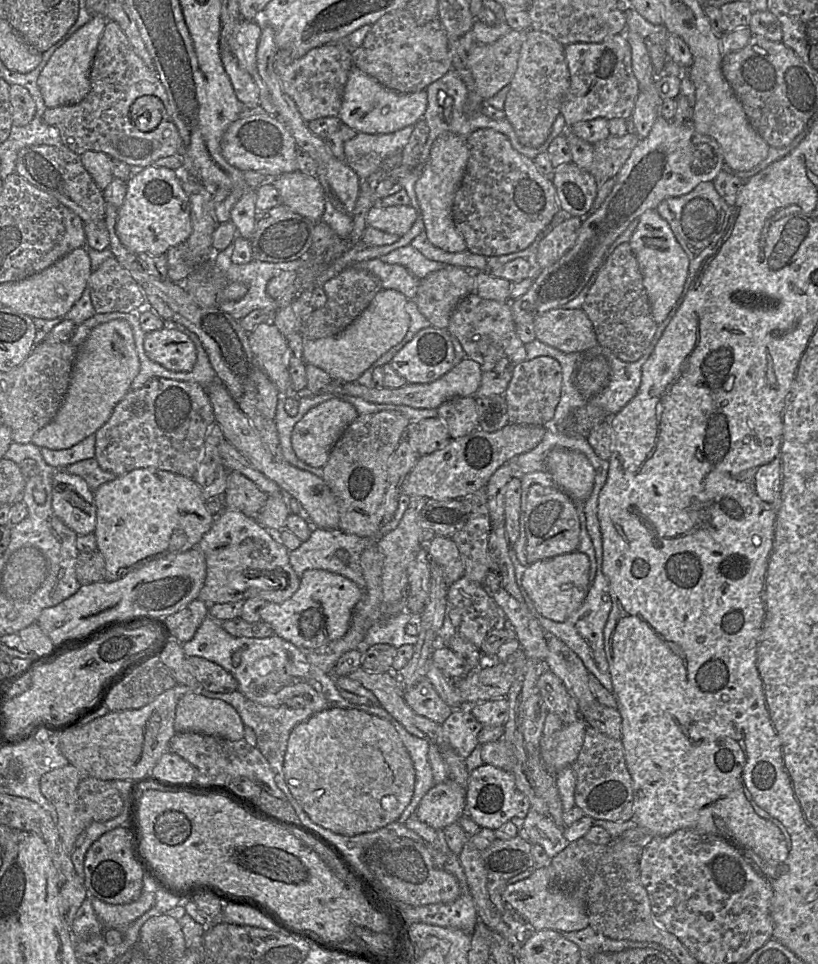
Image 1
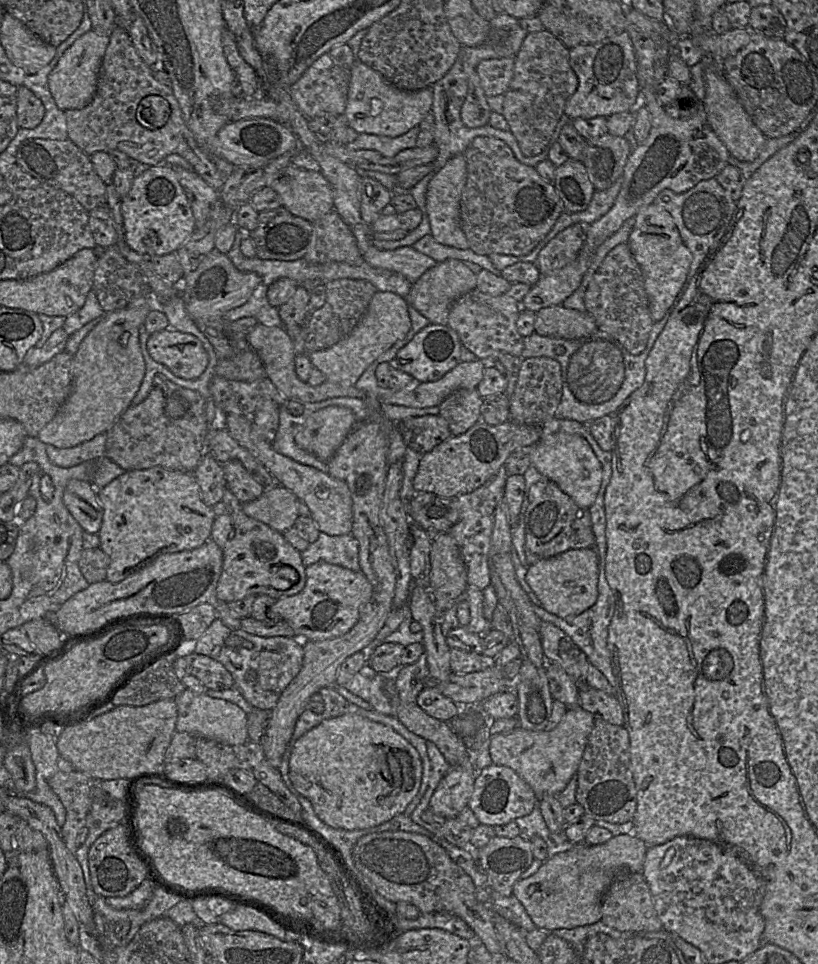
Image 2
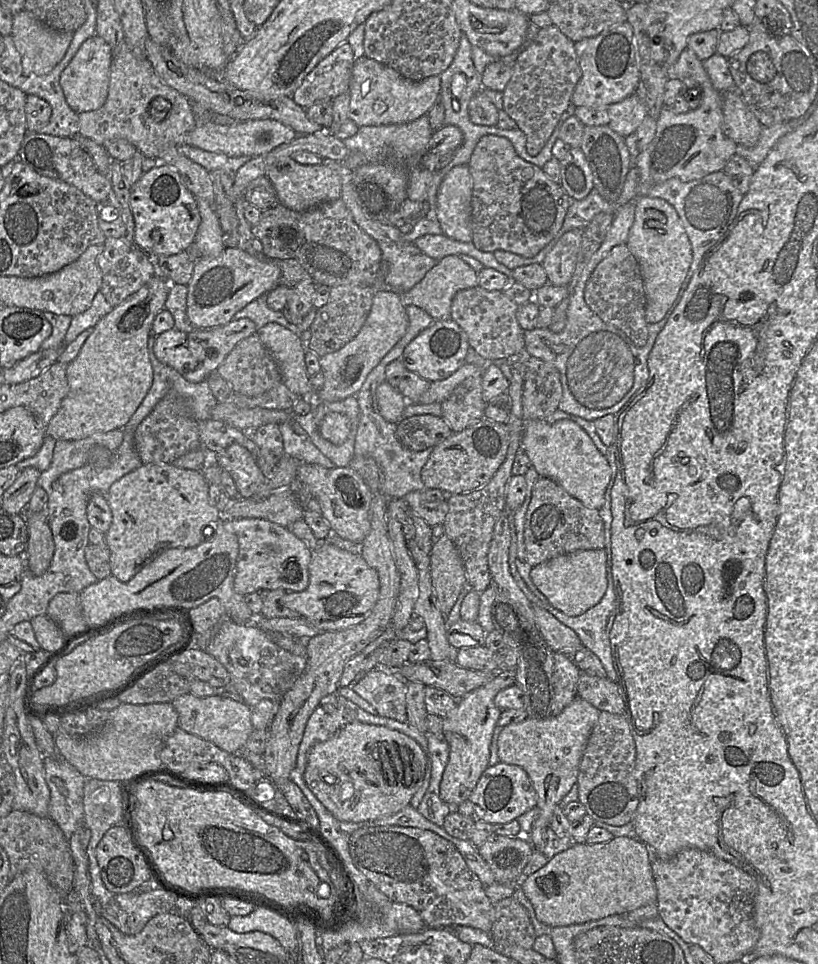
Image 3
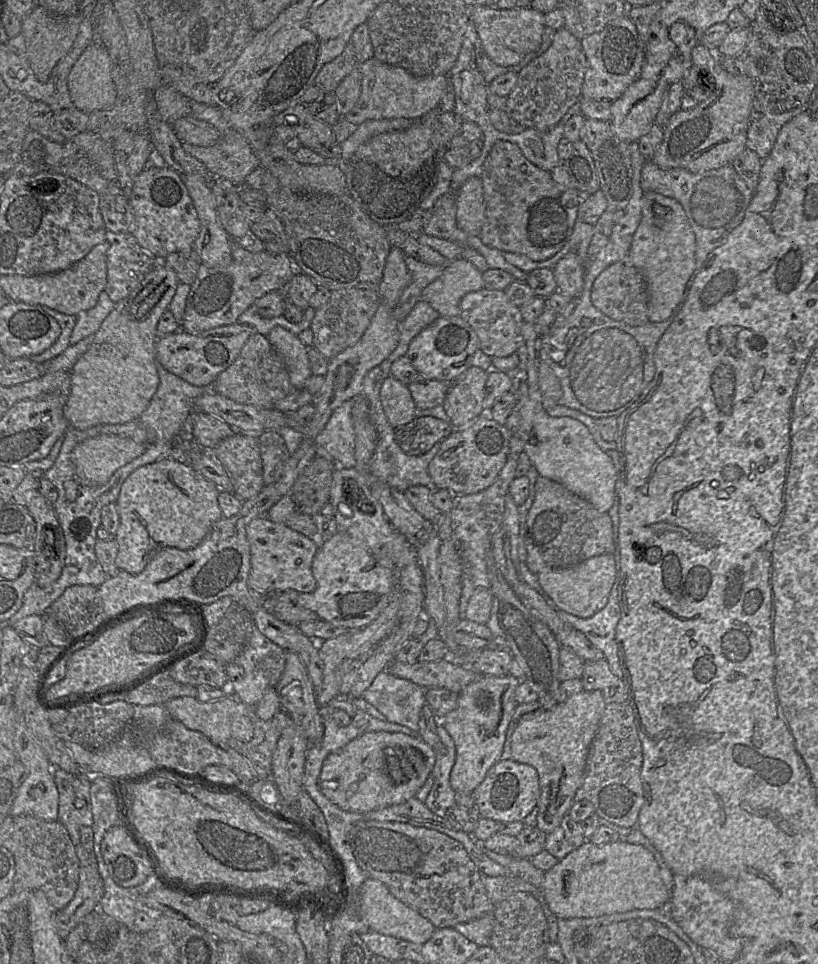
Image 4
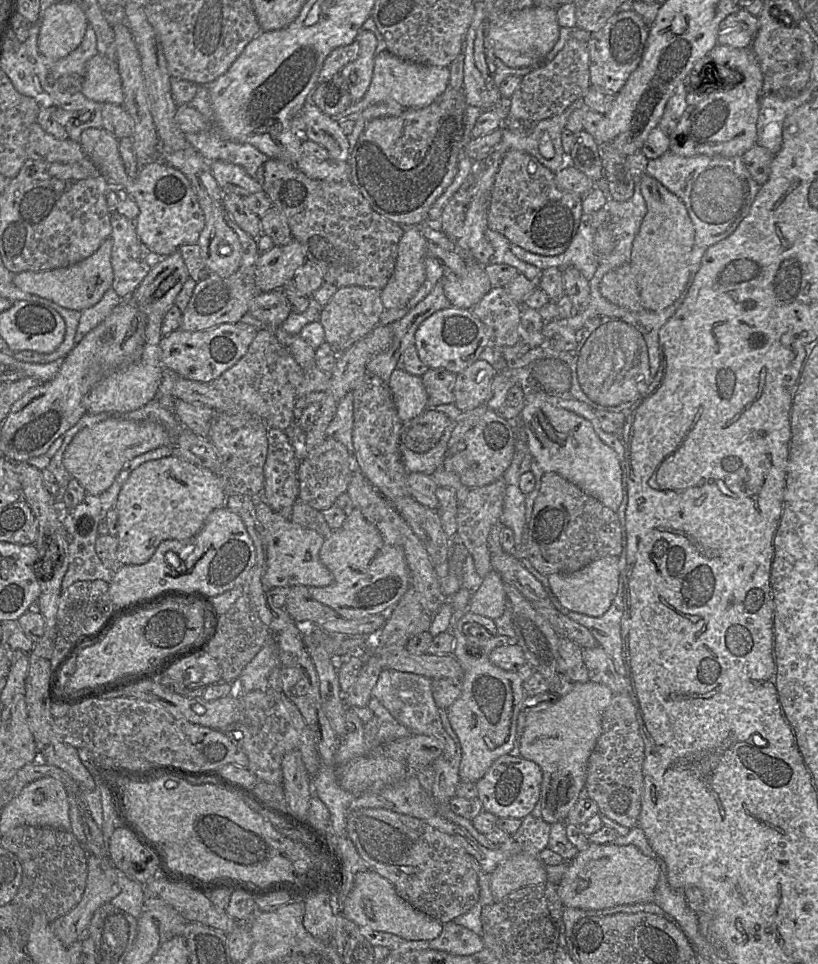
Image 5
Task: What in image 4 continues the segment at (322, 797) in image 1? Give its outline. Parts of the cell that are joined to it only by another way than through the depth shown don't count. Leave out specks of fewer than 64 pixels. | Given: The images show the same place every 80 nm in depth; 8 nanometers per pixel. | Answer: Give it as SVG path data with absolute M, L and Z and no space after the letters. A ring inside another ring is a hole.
M367 732L329 754L319 776L321 793L342 810L365 813L415 797L435 764L435 752L418 735Z

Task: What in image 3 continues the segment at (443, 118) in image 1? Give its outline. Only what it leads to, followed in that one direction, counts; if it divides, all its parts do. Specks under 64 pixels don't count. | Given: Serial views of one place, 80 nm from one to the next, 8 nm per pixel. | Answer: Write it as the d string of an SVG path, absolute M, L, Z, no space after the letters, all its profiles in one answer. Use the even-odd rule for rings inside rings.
M462 34L458 50L451 65L448 67L448 69L446 69L446 71L444 71L440 75L441 90L439 94L439 101L442 103L445 109L444 124L458 127L463 134L463 142L454 151L453 157L448 164L448 171L458 165L467 165L477 142L483 136L486 135L495 135L506 138L512 143L516 154L521 159L523 159L525 162L531 163L539 168L542 168L545 165L545 163L552 158L552 148L555 142L559 139L560 130L567 119L569 119L572 116L575 116L576 107L570 104L567 110L561 115L557 126L555 127L552 135L550 136L540 153L536 156L529 155L526 151L526 136L520 129L503 130L496 126L476 125L471 122L468 113L469 101L475 93L482 90L481 75L476 71L474 67L471 49L471 43L467 39L467 37Z

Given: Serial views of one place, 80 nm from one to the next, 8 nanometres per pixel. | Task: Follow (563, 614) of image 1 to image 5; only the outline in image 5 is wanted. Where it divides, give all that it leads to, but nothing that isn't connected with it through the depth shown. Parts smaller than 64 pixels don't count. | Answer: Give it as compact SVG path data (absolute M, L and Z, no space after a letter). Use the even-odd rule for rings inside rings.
M604 557L591 562L577 572L550 574L547 579L553 594L564 608L590 617L599 617L609 609L618 591L619 558Z

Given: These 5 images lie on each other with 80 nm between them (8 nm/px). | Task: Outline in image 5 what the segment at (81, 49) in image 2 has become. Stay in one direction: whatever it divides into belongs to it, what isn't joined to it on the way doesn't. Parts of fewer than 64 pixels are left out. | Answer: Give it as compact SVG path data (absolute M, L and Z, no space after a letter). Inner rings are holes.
M99 53L93 56L86 64L82 93L95 102L122 105L124 94L116 62Z

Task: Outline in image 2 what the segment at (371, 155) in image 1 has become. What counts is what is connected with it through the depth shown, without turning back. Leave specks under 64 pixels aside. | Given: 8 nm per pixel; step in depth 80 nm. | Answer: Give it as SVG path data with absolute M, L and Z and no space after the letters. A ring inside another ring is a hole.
M418 126L396 137L360 133L353 142L345 146L350 150L374 150L385 157L393 157L402 150L416 147L418 133Z

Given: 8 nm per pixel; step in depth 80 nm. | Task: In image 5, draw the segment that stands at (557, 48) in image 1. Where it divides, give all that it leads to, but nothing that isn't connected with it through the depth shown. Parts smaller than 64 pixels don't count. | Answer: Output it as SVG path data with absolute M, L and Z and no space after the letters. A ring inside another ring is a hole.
M572 36L551 61L521 78L518 88L508 100L508 117L537 124L561 114L576 100L583 98L589 88L589 50L585 41Z

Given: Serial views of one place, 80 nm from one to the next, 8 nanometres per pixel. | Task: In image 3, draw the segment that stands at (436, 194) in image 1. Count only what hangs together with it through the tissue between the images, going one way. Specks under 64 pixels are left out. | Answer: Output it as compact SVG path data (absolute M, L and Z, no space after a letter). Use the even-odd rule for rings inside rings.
M467 165L453 167L440 183L436 211L442 234L459 242L472 242L472 178Z

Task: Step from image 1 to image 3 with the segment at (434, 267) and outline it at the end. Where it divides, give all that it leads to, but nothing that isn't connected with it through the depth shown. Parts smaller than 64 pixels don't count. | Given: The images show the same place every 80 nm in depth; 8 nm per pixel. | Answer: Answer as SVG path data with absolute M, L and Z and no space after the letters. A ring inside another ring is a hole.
M378 243L382 253L382 261L388 271L384 282L393 292L403 294L419 283L437 263L426 254L411 254L403 247Z

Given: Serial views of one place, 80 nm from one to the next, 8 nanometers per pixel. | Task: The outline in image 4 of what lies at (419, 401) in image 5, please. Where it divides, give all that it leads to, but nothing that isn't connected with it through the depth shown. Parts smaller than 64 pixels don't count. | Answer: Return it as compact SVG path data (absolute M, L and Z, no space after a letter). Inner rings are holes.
M391 374L382 383L379 397L391 426L401 426L416 417L417 407L407 385Z

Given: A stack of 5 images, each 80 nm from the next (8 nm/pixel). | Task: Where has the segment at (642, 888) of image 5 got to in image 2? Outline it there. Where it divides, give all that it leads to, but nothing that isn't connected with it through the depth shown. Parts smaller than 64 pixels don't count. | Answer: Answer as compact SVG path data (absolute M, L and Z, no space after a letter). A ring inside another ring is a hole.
M627 834L613 836L607 842L598 845L574 844L570 850L548 858L530 877L518 880L513 886L512 895L521 902L539 930L552 932L556 929L572 929L594 924L601 920L601 902L613 880L625 871L642 873L647 849L648 845L643 840Z

